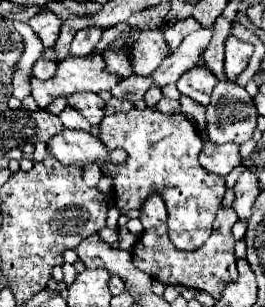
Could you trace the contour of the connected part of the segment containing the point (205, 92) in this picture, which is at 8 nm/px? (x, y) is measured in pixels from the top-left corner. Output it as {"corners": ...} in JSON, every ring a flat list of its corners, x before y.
{"corners":[[196,65,192,71,184,73,184,77,180,77,176,87,182,95,186,95,202,105,208,105,216,83,218,83,216,77,204,65]]}

